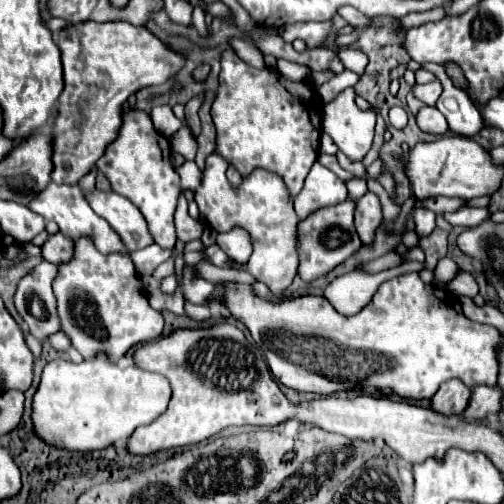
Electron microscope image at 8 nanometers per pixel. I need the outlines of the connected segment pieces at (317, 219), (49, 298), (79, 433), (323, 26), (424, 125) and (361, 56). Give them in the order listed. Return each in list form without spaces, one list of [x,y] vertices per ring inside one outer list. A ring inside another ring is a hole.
[[[348,197],[346,201],[332,205],[332,207],[318,209],[308,219],[300,221],[298,225],[298,259],[300,259],[298,275],[302,277],[302,281],[310,283],[326,275],[328,271],[344,263],[350,255],[354,255],[362,247],[360,237],[354,229],[352,213],[354,213],[354,197]]]
[[[42,261],[32,273],[28,273],[14,295],[16,309],[24,317],[30,333],[44,341],[48,335],[60,331],[60,317],[56,313],[56,297],[52,293],[52,281],[56,279],[58,265]]]
[[[106,357],[88,359],[82,363],[72,363],[64,359],[50,361],[42,371],[42,381],[32,401],[32,427],[36,437],[46,441],[46,445],[68,449],[70,453],[88,453],[96,449],[106,449],[110,445],[120,447],[140,425],[152,423],[160,413],[164,413],[170,401],[170,385],[162,375],[142,371],[138,367],[120,369],[112,365]]]
[[[316,21],[296,23],[294,25],[294,37],[304,39],[308,49],[314,49],[314,47],[320,47],[324,43],[324,39],[330,33],[330,29],[332,29],[330,21],[322,21],[322,23],[316,23]]]
[[[422,107],[420,113],[416,115],[416,121],[424,133],[444,135],[448,131],[448,121],[436,107]]]
[[[342,48],[338,51],[338,57],[345,69],[349,69],[361,75],[368,63],[368,58],[363,51]]]

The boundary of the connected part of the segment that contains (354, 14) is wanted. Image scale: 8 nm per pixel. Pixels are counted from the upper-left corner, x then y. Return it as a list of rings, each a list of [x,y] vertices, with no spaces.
[[[340,7],[338,9],[338,15],[344,17],[350,25],[356,25],[356,27],[364,27],[364,25],[370,23],[370,19],[364,17],[362,13],[358,13],[354,7]]]

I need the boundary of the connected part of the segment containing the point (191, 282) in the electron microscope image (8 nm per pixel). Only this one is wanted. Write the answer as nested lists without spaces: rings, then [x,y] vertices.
[[[184,265],[182,267],[178,283],[180,283],[180,289],[184,293],[184,299],[190,301],[190,303],[208,307],[214,301],[212,293],[214,293],[216,285],[212,281],[206,281],[206,279],[198,277],[194,265]]]

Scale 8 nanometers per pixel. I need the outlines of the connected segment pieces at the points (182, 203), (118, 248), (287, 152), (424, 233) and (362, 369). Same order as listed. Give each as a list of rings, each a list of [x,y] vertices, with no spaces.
[[[180,195],[180,201],[178,201],[178,209],[174,213],[174,223],[176,223],[176,231],[178,231],[178,239],[182,243],[188,243],[188,241],[194,241],[194,239],[200,239],[204,227],[198,225],[196,219],[192,219],[188,215],[188,205],[186,205],[186,199],[184,195]]]
[[[50,183],[48,189],[44,189],[44,193],[40,193],[38,197],[34,197],[32,205],[28,205],[34,213],[42,215],[46,221],[54,221],[58,223],[60,231],[70,237],[72,241],[76,241],[76,237],[92,237],[96,241],[96,249],[100,249],[100,253],[128,253],[128,249],[124,249],[124,243],[120,241],[120,237],[116,237],[116,231],[110,229],[108,221],[104,221],[102,217],[98,217],[92,207],[88,205],[84,193],[80,191],[78,185],[56,185]]]
[[[224,51],[220,87],[216,91],[210,113],[216,125],[216,153],[220,153],[226,161],[230,161],[230,165],[234,165],[234,169],[242,177],[248,177],[256,169],[264,169],[268,173],[276,173],[278,177],[282,177],[292,199],[300,193],[312,163],[318,159],[320,133],[322,133],[322,127],[320,127],[322,125],[322,101],[314,93],[310,81],[292,83],[272,69],[250,67],[234,51]]]
[[[425,208],[415,211],[414,221],[416,221],[416,233],[420,239],[428,237],[436,228],[436,214]]]
[[[404,273],[384,281],[372,301],[352,317],[340,315],[322,295],[302,295],[294,299],[268,301],[258,297],[252,285],[234,281],[226,281],[222,285],[224,297],[218,301],[228,307],[232,317],[248,327],[254,343],[266,355],[270,371],[284,387],[304,393],[332,395],[336,391],[344,391],[344,387],[352,383],[366,381],[366,385],[374,385],[376,379],[376,387],[392,387],[394,393],[404,399],[428,399],[428,393],[436,393],[440,383],[452,377],[460,377],[460,381],[464,381],[468,389],[474,389],[478,385],[496,385],[498,363],[494,345],[502,343],[498,329],[466,319],[456,295],[444,291],[438,285],[426,285],[418,277],[418,273]]]

